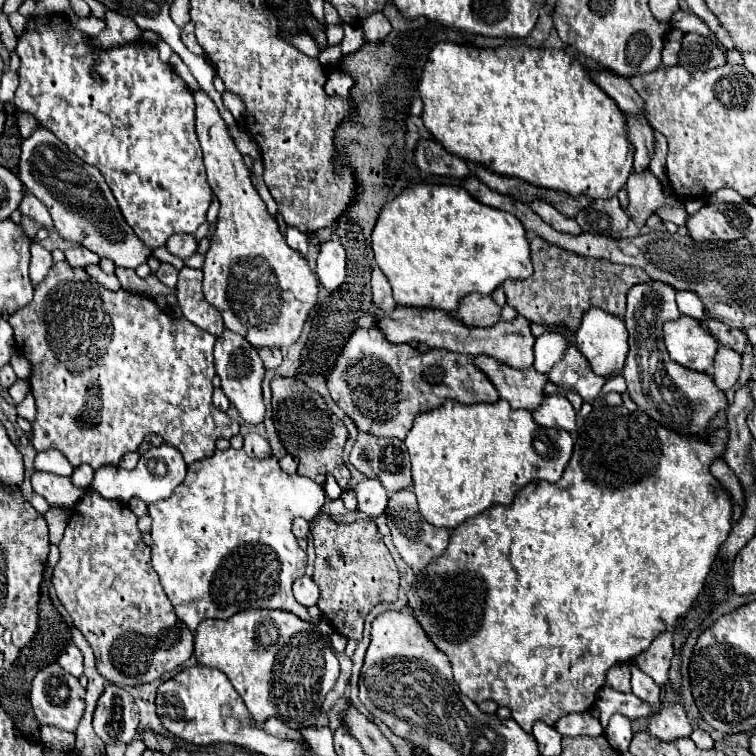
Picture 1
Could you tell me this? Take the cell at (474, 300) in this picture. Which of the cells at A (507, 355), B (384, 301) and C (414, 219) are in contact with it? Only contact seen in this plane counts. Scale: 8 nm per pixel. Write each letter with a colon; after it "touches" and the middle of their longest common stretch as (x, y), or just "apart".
A: touches (472, 327)
B: apart
C: touches (467, 294)

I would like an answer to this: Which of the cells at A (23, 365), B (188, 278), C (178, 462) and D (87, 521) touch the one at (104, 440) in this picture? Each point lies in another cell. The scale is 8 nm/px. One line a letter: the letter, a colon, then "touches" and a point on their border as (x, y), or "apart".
A: touches (29, 363)
B: touches (199, 327)
C: touches (178, 450)
D: apart

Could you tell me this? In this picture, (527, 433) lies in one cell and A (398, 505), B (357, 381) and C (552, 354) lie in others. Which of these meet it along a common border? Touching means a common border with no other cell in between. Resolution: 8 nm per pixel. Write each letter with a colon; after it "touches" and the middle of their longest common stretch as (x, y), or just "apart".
A: touches (423, 516)
B: touches (442, 405)
C: apart

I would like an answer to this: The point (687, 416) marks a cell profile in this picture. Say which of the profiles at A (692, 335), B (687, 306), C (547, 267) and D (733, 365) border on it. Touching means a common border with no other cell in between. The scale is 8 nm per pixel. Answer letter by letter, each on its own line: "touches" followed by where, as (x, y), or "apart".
A: touches (669, 354)
B: touches (676, 303)
C: touches (627, 294)
D: touches (715, 383)

